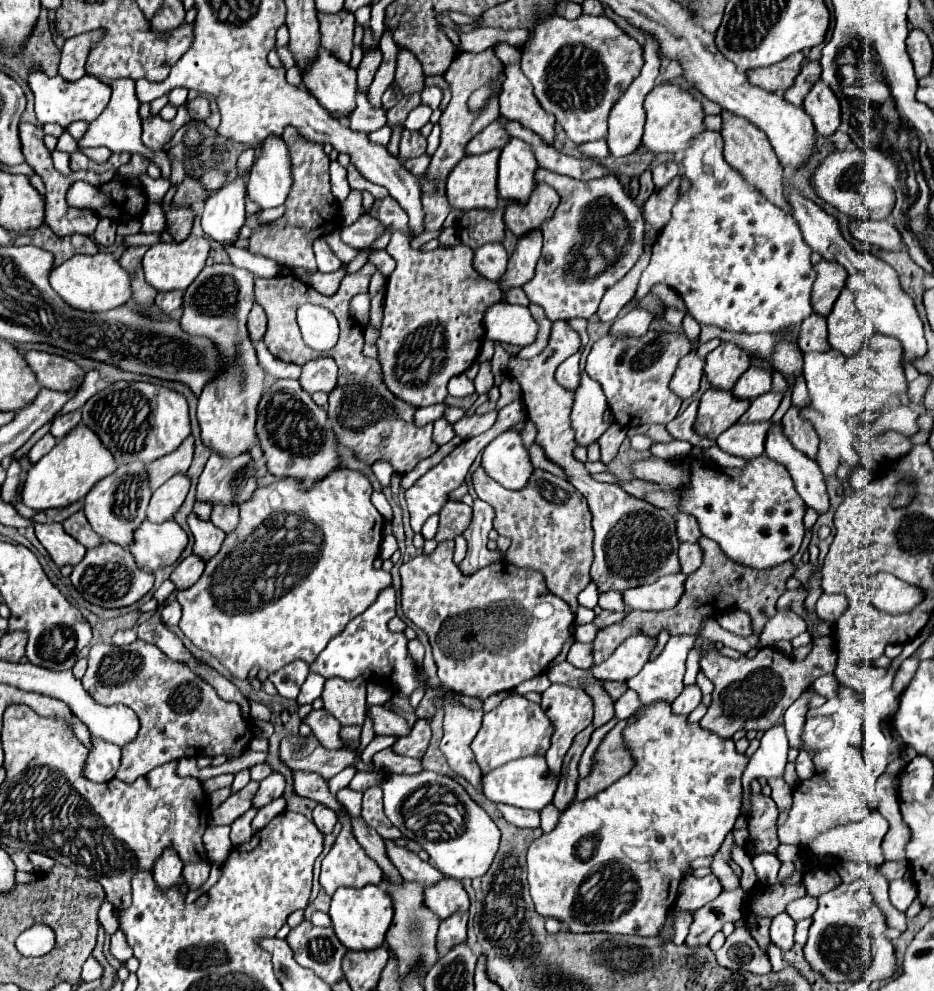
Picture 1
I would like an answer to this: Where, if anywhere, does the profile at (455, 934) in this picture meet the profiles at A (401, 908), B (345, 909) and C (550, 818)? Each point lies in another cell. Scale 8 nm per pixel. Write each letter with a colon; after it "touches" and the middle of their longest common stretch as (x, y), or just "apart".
A: touches (436, 939)
B: apart
C: apart

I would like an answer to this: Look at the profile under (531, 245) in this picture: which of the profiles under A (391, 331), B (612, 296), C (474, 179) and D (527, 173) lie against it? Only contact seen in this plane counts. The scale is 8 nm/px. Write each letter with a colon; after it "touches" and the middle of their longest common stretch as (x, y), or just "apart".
A: touches (500, 291)
B: apart
C: apart
D: apart

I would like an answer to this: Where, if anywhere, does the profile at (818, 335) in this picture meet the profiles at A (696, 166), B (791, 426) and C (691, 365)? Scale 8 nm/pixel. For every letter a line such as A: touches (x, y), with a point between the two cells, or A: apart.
A: touches (806, 317)
B: apart
C: apart

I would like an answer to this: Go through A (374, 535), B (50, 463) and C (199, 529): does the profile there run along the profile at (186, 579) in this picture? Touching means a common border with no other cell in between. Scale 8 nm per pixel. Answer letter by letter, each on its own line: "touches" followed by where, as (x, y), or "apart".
A: touches (195, 582)
B: apart
C: touches (198, 558)

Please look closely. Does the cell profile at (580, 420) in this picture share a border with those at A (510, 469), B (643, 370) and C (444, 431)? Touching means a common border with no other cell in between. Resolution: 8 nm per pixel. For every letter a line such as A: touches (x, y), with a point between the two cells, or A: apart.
A: apart
B: touches (600, 386)
C: apart

